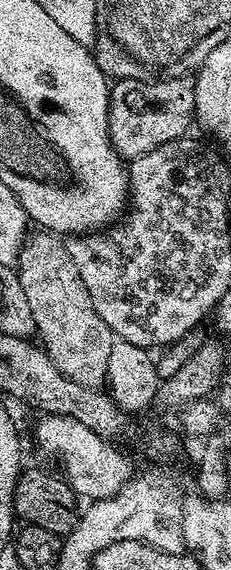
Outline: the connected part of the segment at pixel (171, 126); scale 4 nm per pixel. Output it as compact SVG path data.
M190 77L156 78L150 82L118 79L110 87L107 137L120 158L130 160L151 153L159 145L176 141L188 133L195 117L195 83Z

